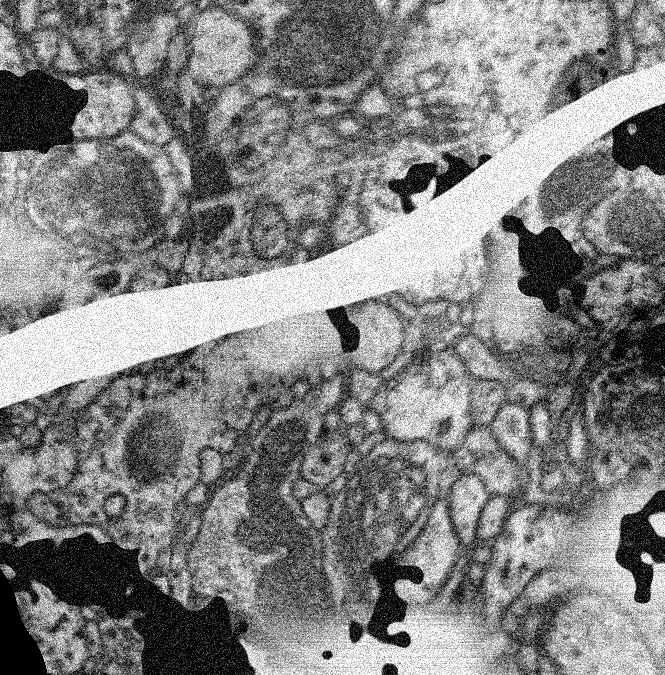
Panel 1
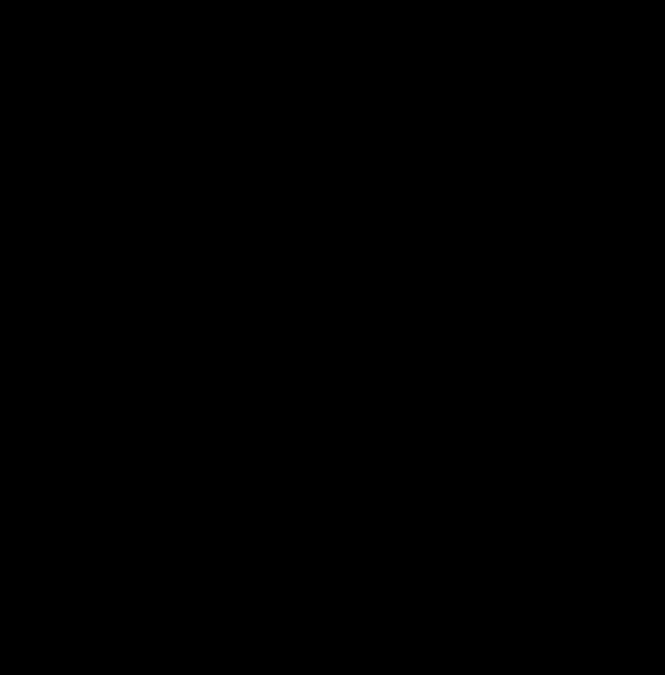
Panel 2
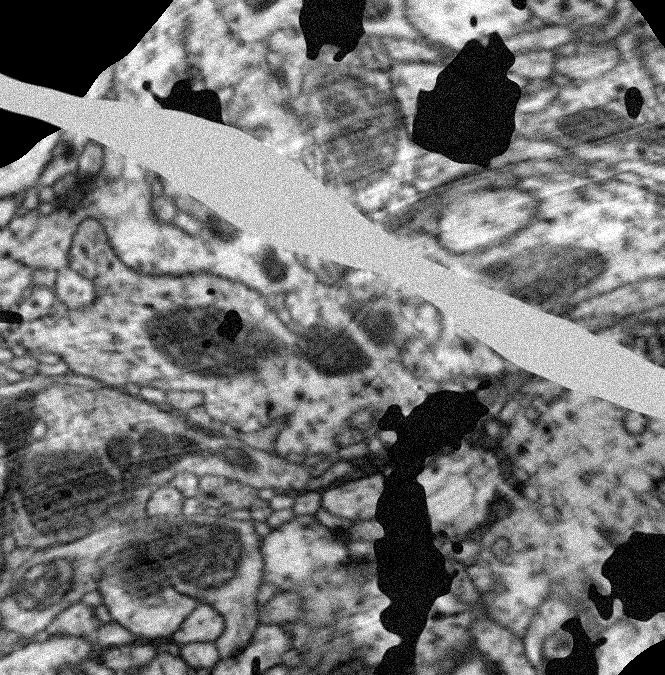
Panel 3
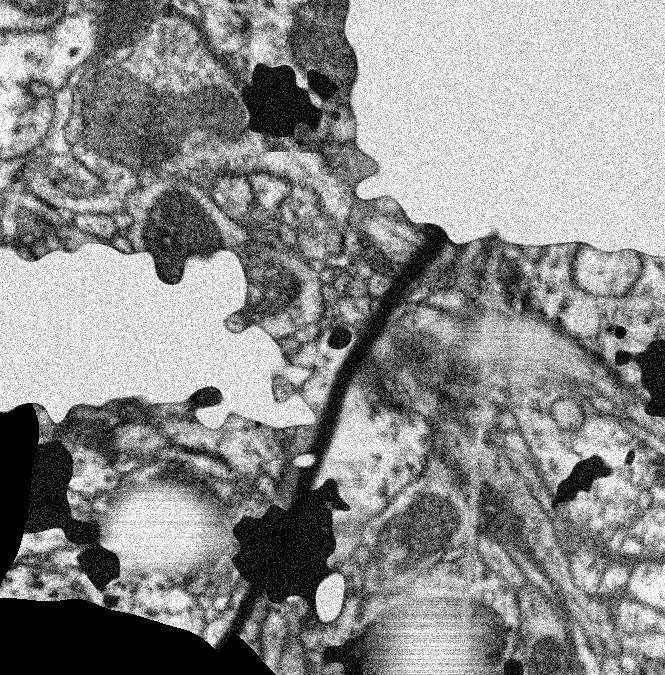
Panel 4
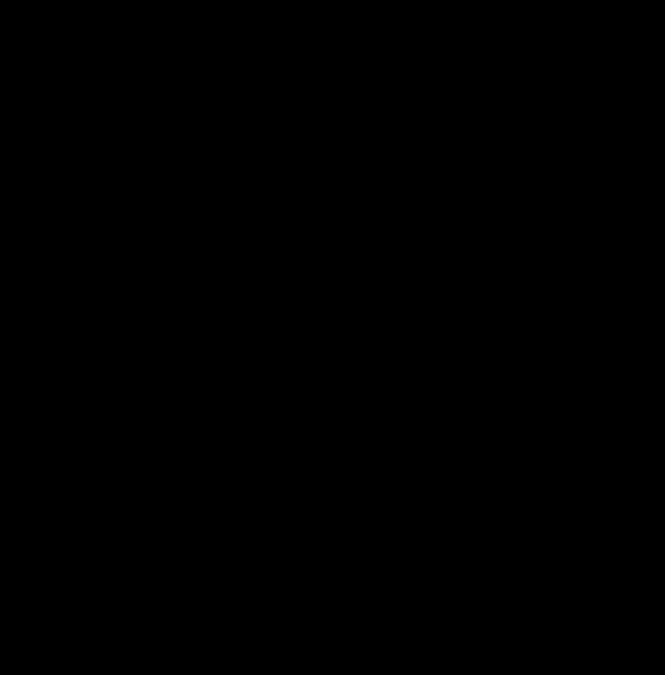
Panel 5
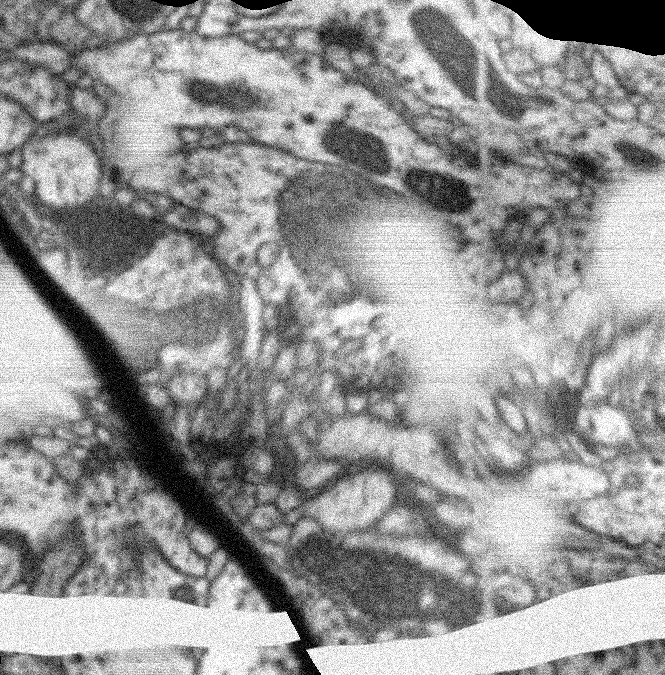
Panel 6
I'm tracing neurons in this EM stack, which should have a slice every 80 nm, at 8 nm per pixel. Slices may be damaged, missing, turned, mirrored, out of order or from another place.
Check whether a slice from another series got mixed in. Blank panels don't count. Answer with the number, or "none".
none

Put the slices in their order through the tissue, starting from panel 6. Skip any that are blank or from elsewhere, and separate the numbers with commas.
6, 4, 3, 1

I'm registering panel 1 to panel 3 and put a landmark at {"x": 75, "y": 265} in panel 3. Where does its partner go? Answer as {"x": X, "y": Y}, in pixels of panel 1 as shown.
{"x": 60, "y": 531}

